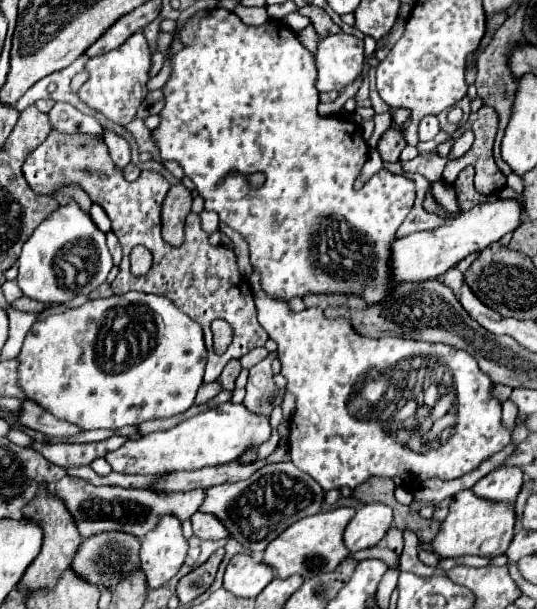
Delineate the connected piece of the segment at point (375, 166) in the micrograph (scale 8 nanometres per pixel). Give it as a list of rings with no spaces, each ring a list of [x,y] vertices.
[[[371,151],[369,153],[369,159],[367,159],[367,163],[365,163],[365,167],[363,167],[363,173],[361,173],[361,179],[357,181],[359,185],[365,181],[365,179],[369,179],[369,177],[373,177],[379,169],[383,167],[383,161],[381,161],[381,157],[377,155],[377,151]]]

